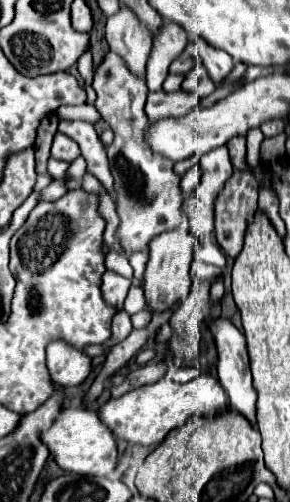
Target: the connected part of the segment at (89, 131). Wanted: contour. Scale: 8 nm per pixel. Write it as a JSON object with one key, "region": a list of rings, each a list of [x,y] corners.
{"region":[[[61,120],[59,132],[71,136],[79,144],[81,154],[87,160],[87,172],[97,176],[99,182],[103,184],[103,188],[115,198],[115,186],[113,186],[113,176],[109,172],[109,164],[107,164],[107,152],[103,148],[93,124],[83,122],[83,120]]]}

